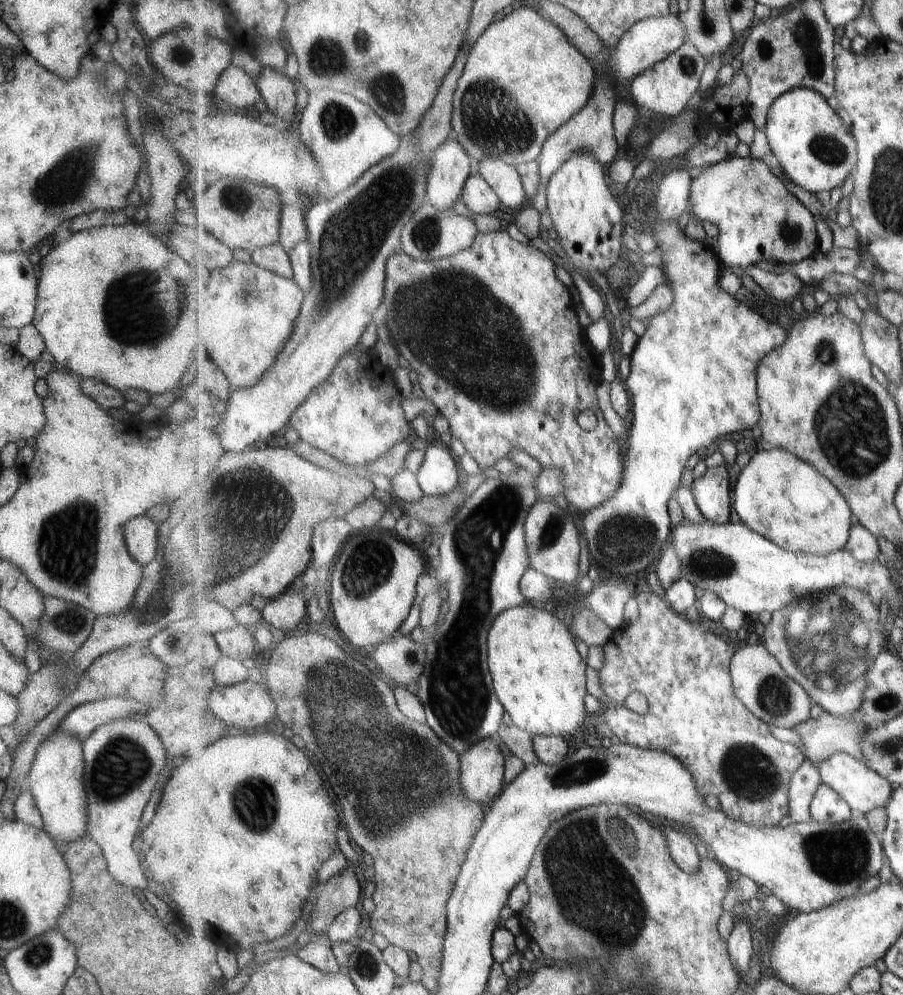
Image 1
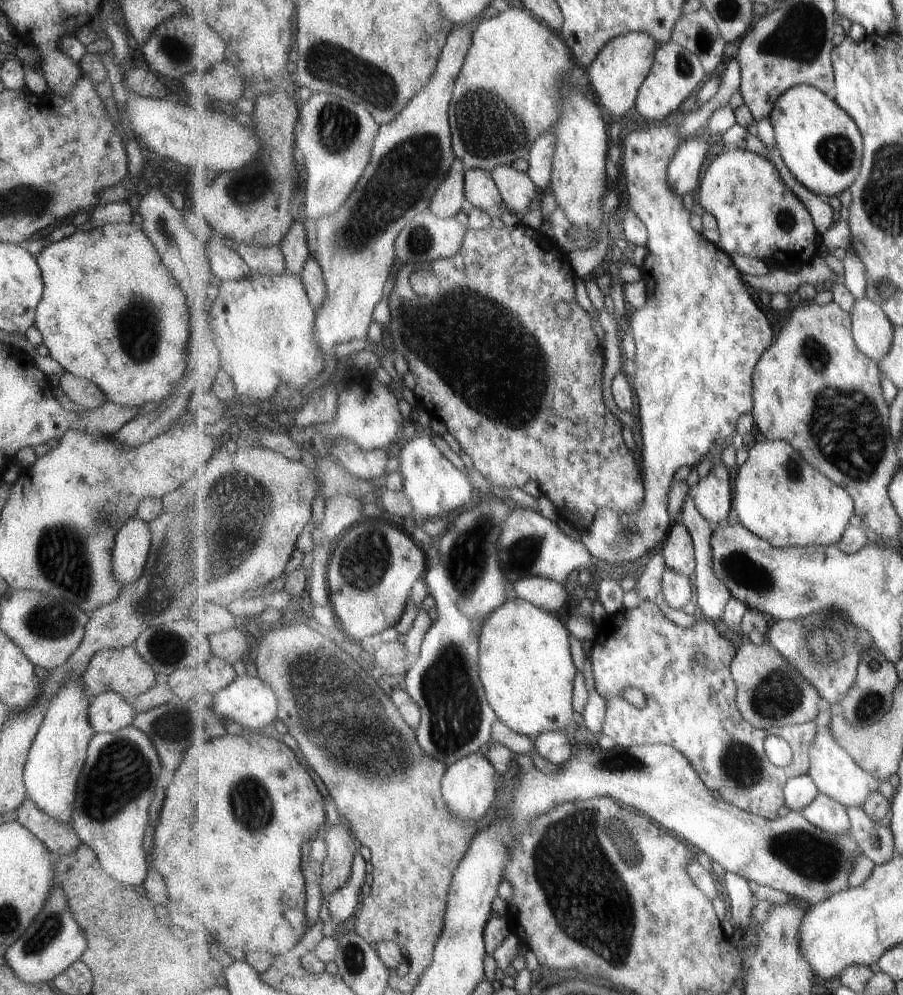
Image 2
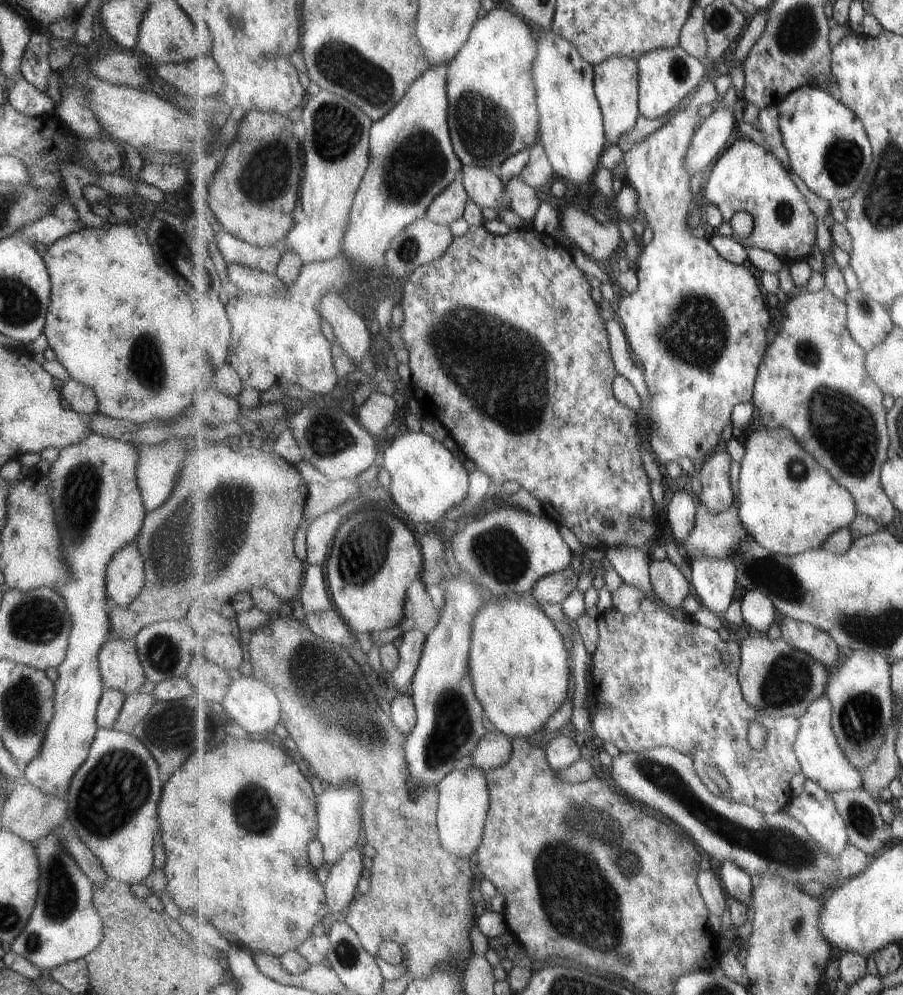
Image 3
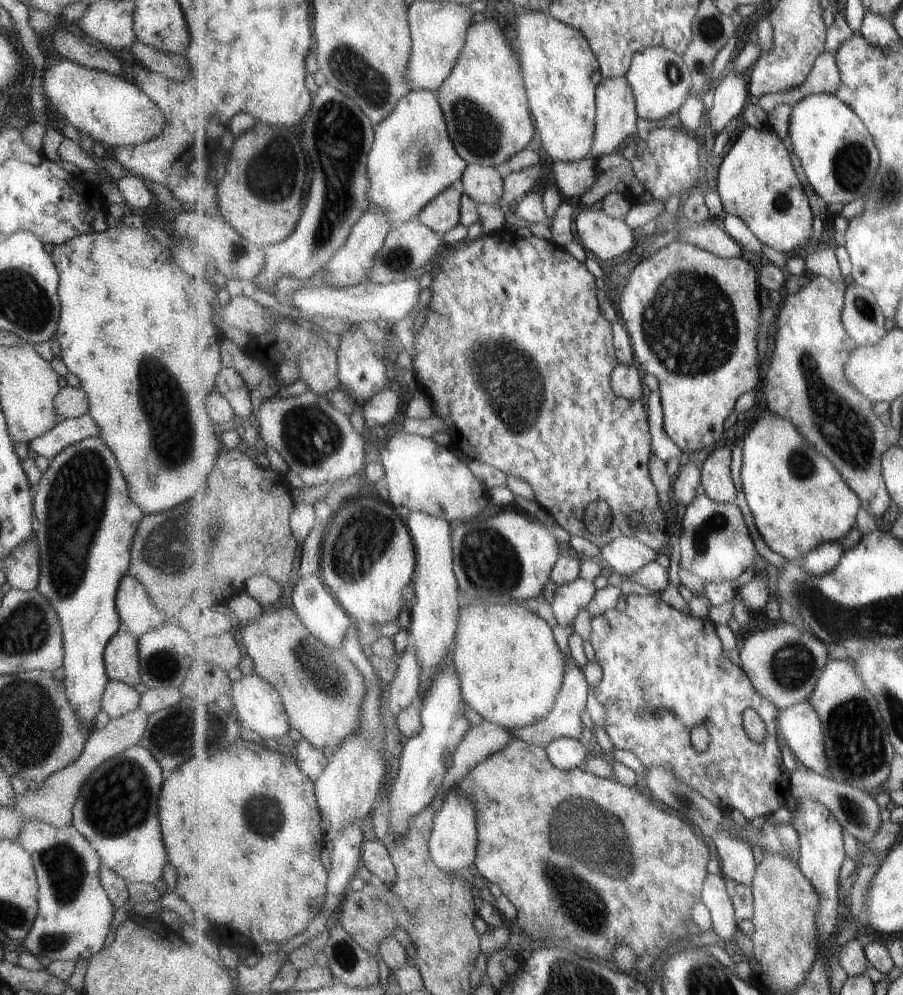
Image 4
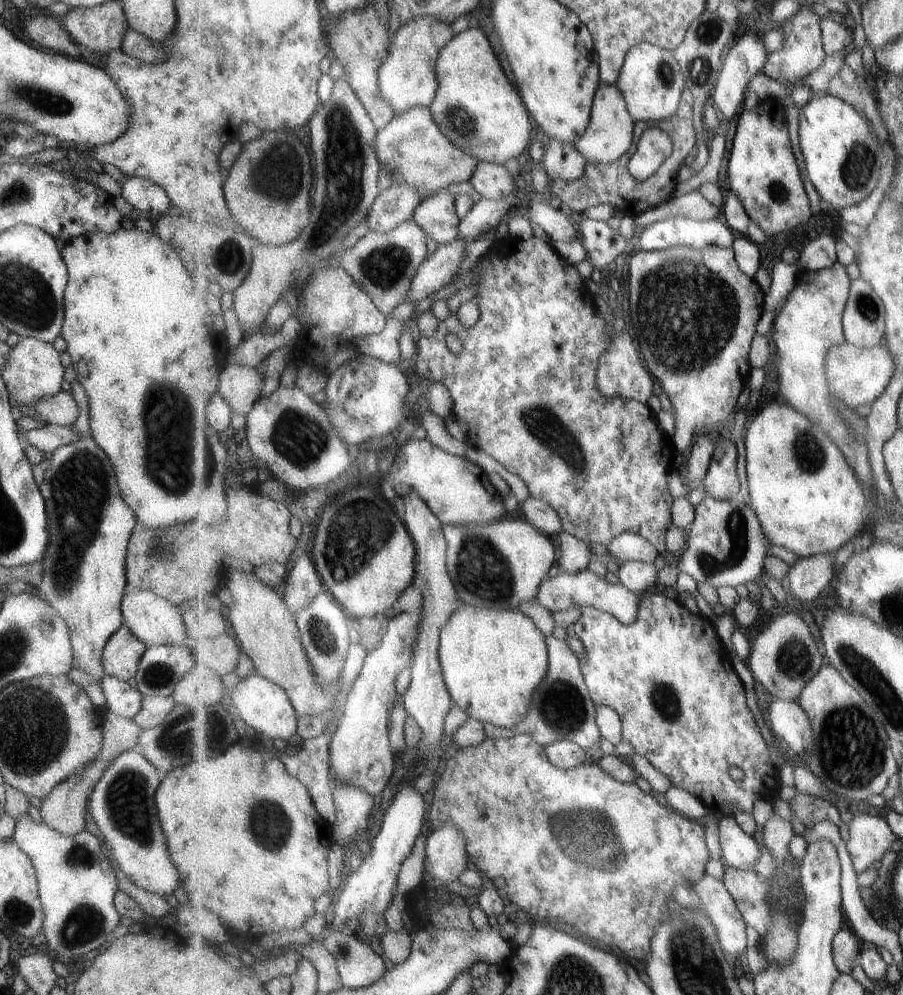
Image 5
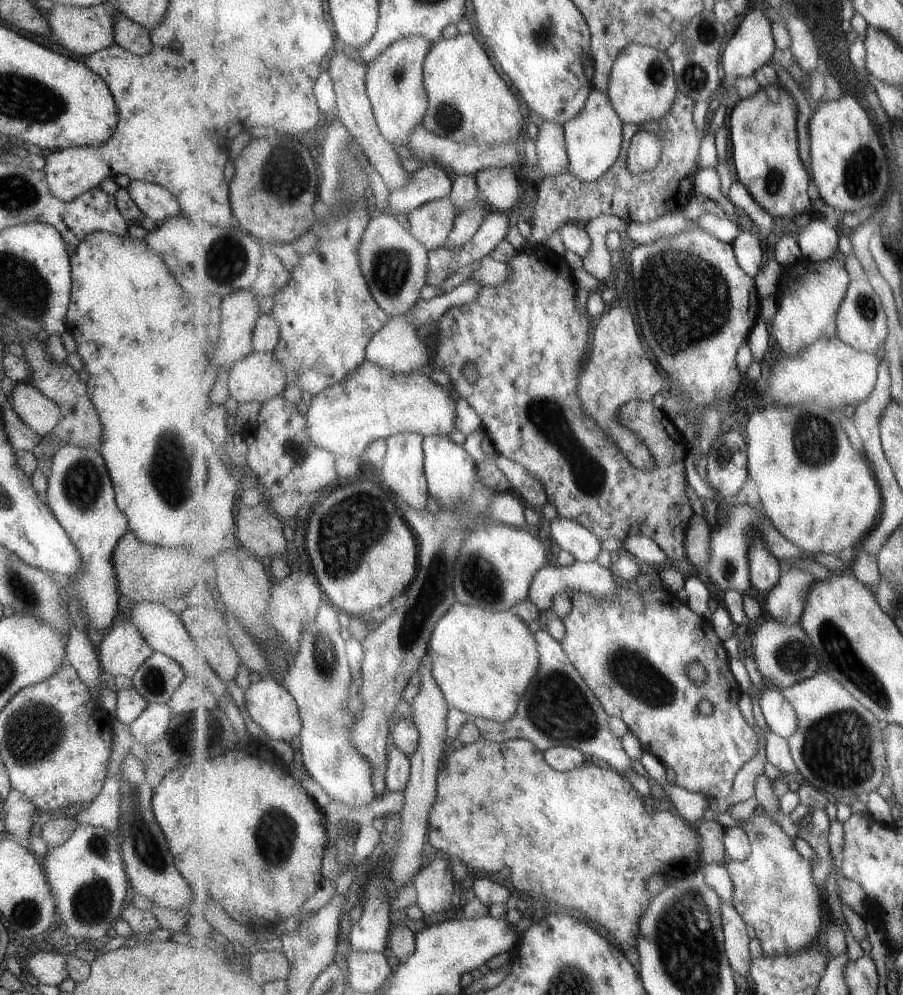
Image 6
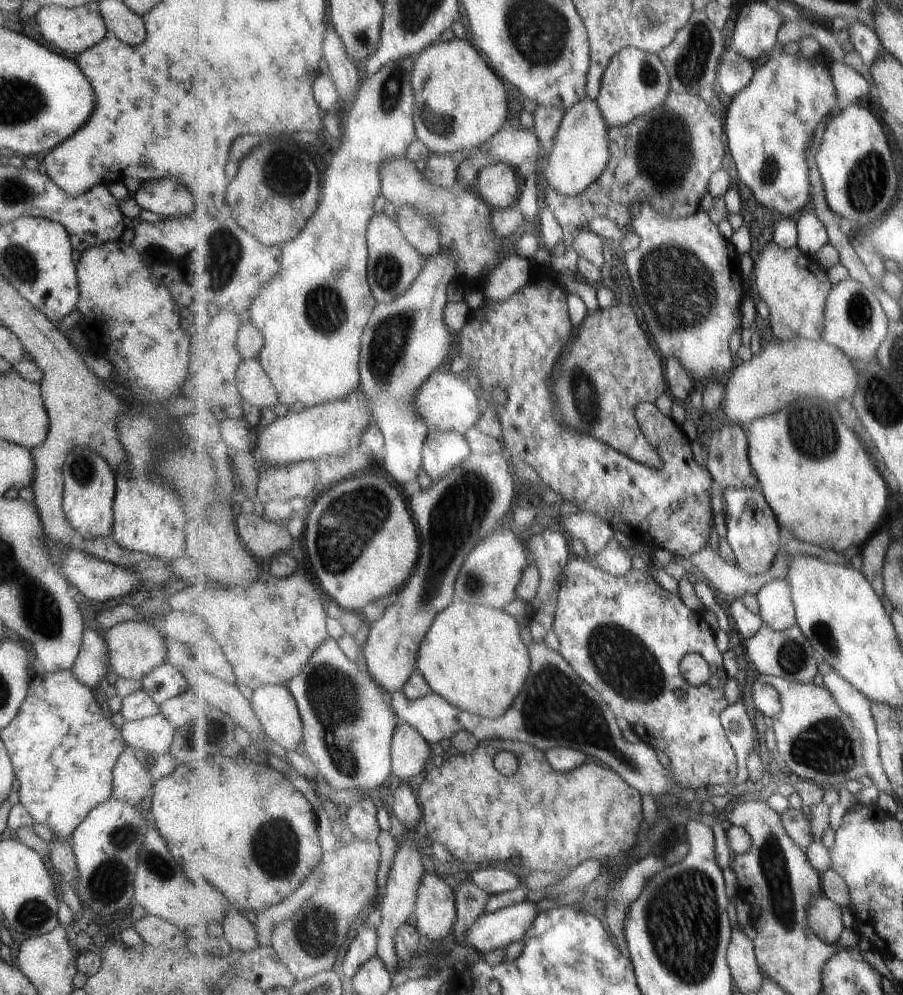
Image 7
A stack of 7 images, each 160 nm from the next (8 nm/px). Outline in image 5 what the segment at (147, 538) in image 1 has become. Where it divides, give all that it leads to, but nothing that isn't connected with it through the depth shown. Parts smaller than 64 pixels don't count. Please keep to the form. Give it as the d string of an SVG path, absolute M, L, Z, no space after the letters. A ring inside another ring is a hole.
M129 589L121 597L120 613L125 625L141 642L146 645L178 644L189 646L182 621L182 608L167 602L149 589Z

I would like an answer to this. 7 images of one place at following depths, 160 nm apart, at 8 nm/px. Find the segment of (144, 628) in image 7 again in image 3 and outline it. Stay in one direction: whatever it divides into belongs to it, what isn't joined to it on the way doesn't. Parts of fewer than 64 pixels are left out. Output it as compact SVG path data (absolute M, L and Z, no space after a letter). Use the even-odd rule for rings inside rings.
M134 639L106 640L97 653L98 673L105 689L115 689L125 696L137 693L145 682L137 658Z

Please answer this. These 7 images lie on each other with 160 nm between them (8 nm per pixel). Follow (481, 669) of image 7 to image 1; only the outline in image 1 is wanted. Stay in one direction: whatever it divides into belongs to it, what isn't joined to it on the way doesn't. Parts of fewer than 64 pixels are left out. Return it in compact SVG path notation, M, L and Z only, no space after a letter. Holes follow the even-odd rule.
M529 602L503 611L488 634L488 663L495 678L494 687L513 722L532 736L562 736L579 739L587 718L585 696L588 693L587 662L581 658L573 632L567 628L564 615L550 607Z

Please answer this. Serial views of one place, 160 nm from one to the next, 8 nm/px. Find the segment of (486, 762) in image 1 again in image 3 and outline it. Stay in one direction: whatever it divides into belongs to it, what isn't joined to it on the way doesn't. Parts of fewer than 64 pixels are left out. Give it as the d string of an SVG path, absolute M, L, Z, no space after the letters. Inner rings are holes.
M477 766L467 769L452 770L438 784L440 800L438 809L438 830L445 850L458 857L469 857L475 854L482 843L483 830L491 806L490 790L485 772Z

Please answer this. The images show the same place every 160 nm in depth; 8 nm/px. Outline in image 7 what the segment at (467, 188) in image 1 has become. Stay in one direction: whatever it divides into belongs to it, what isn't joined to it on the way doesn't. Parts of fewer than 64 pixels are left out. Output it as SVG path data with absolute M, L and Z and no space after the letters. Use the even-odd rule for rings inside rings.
M482 164L477 192L496 210L516 206L520 194L515 173L505 164Z

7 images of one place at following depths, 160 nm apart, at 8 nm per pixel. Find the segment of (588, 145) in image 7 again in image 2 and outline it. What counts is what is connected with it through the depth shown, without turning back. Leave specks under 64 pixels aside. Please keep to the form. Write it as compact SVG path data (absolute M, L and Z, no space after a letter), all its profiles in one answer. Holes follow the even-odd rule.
M627 33L609 41L599 53L596 61L588 67L591 85L611 115L619 120L636 108L636 100L645 79L651 74L656 50L660 44L649 33Z

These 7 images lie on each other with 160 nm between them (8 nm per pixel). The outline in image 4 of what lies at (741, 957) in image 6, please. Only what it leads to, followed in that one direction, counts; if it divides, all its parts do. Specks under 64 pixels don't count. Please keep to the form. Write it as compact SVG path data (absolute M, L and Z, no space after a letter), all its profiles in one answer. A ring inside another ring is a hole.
M709 875L705 879L702 902L710 913L714 930L721 937L721 941L733 940L739 926L724 876Z

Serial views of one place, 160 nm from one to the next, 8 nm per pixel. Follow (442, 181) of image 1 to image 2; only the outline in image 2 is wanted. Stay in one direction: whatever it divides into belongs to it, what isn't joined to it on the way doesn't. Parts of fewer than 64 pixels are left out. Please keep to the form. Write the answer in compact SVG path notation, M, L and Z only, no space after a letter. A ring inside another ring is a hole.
M460 158L453 161L452 168L436 193L430 210L441 218L456 217L460 210L468 206L464 193L467 168Z

